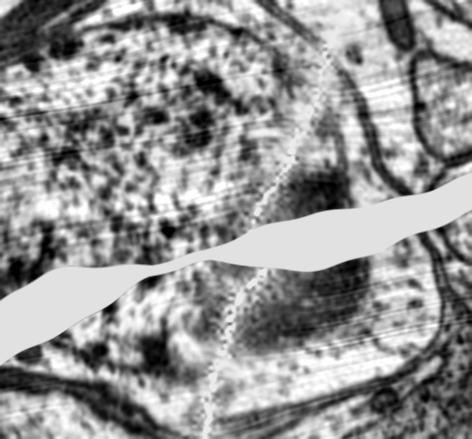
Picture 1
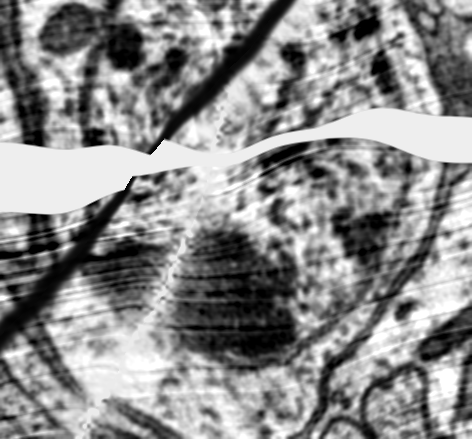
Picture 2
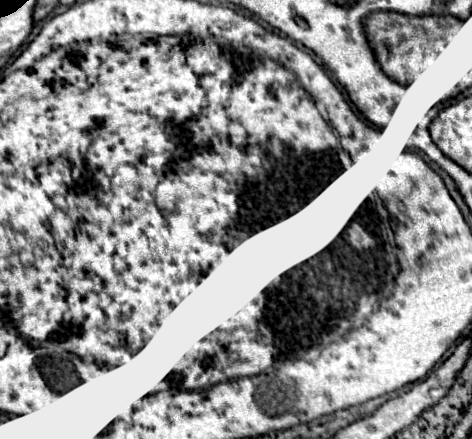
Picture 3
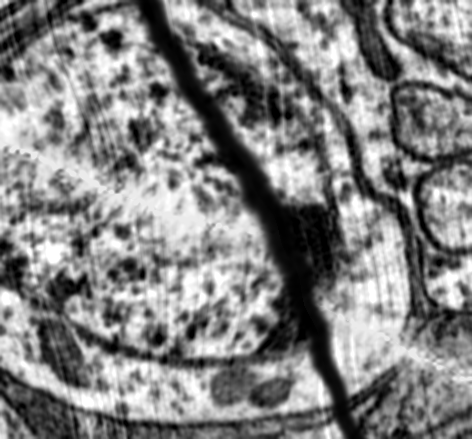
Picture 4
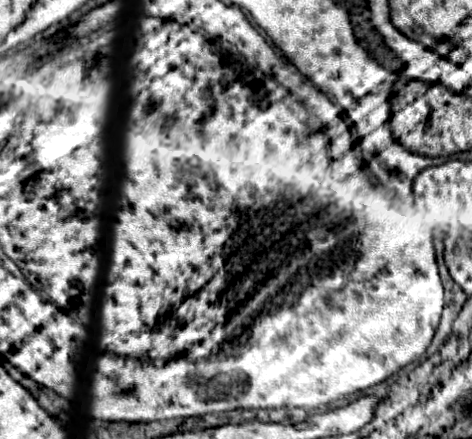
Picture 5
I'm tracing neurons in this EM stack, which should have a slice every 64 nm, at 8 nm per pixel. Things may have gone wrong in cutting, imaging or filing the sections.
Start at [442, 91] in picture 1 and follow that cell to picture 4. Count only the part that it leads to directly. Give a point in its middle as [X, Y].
[432, 124]

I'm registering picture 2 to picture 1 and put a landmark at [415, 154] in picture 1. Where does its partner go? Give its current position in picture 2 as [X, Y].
[355, 392]

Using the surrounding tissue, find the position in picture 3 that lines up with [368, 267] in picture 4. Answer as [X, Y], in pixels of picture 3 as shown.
[421, 221]

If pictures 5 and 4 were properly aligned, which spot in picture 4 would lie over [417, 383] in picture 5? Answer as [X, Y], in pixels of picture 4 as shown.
[400, 384]

